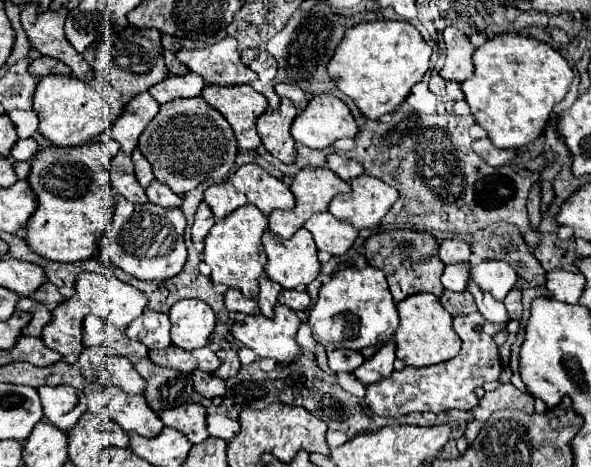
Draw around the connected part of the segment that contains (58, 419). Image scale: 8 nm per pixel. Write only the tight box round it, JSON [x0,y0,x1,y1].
[37,387,87,431]

